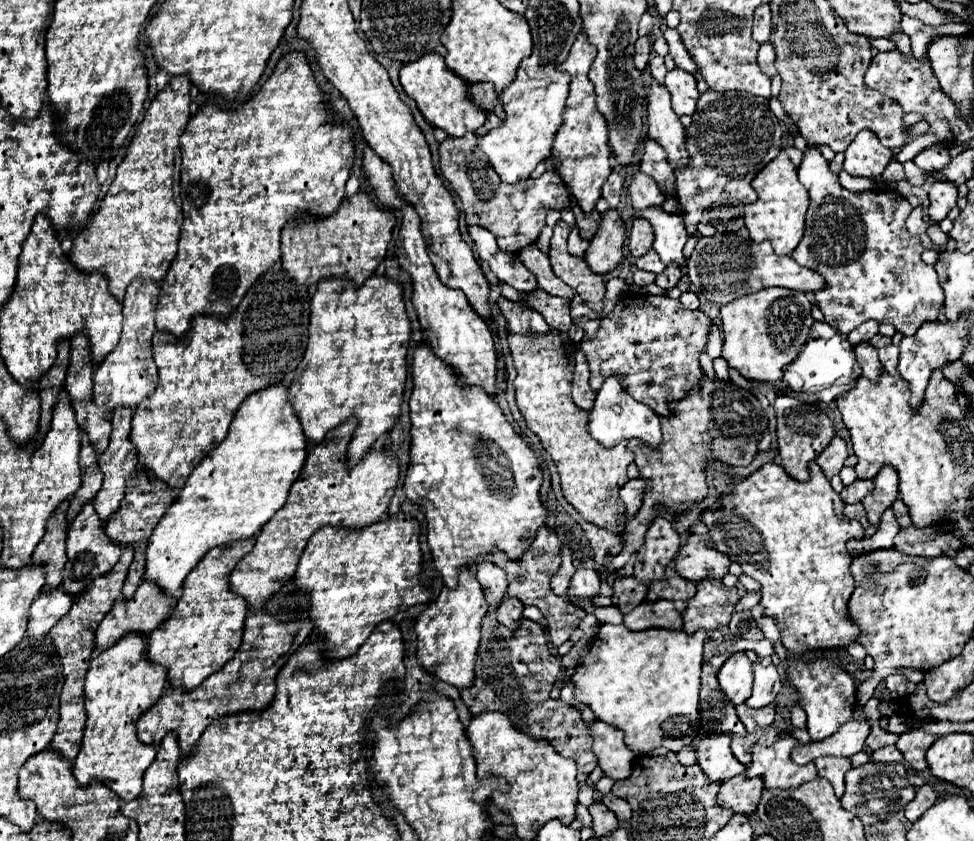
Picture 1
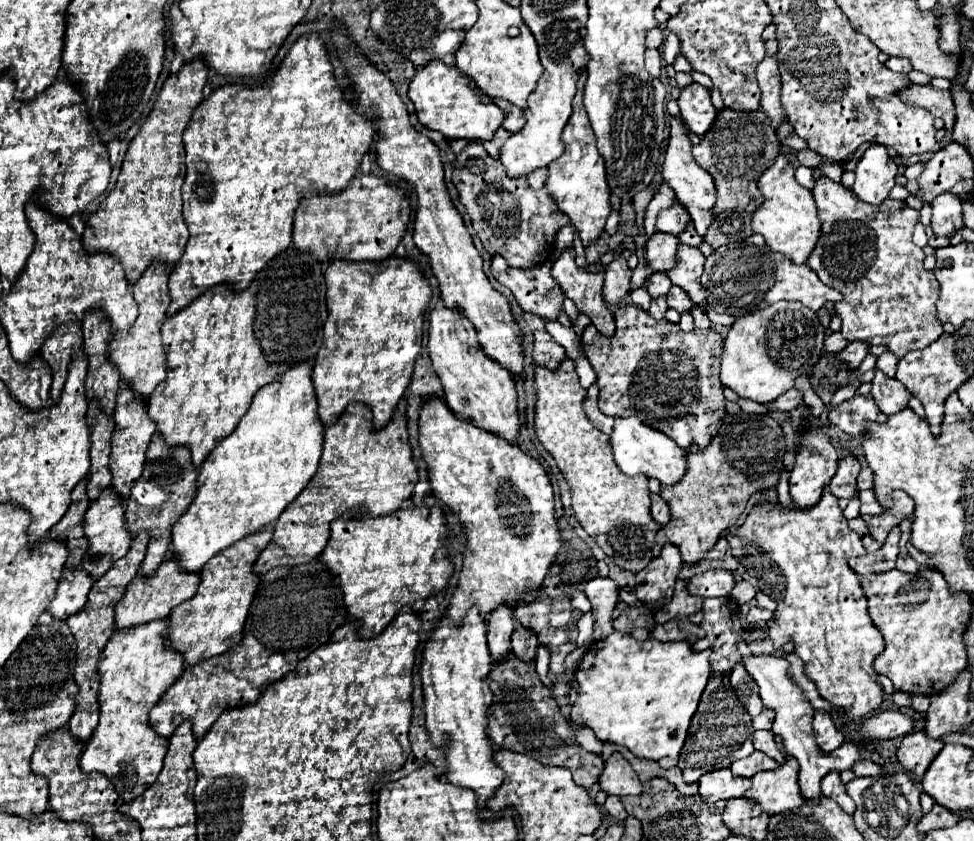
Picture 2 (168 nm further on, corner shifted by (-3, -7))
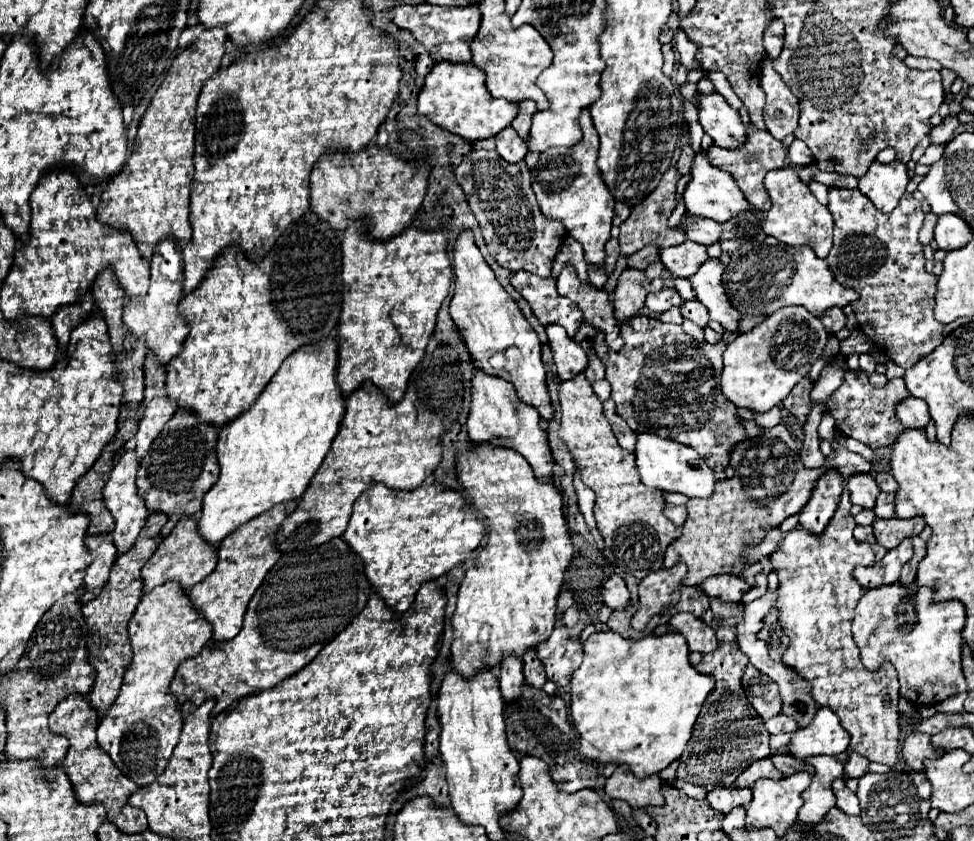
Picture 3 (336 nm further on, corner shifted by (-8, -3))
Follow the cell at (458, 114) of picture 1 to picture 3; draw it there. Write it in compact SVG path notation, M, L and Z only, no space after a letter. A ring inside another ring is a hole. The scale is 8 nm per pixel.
M439 61L433 65L433 69L427 73L425 83L419 93L419 115L425 115L435 125L463 137L465 141L473 143L477 139L495 137L501 129L509 127L511 121L517 117L517 103L495 99L489 95L485 87L485 73L477 69L473 63L449 63Z

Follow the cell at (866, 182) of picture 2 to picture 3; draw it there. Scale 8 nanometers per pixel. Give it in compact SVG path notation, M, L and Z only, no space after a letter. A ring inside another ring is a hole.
M897 159L891 163L875 161L871 163L869 171L859 179L859 191L867 195L879 211L891 213L905 193L907 183L909 177L905 163Z

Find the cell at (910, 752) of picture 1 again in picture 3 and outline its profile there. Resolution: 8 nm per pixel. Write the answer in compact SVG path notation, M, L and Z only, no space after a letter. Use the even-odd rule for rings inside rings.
M913 731L905 741L903 741L903 759L913 771L923 771L923 761L925 759L937 759L937 755L943 755L941 747L931 745L931 735L927 733L917 733Z

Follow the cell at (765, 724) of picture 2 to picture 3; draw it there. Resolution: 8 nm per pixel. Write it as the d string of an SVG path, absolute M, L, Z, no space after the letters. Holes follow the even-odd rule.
M779 713L779 715L773 717L773 719L767 719L767 721L765 721L765 727L767 727L769 733L787 733L787 731L795 731L795 729L797 729L797 725L793 723L793 719L789 719L789 717L783 715L783 713Z

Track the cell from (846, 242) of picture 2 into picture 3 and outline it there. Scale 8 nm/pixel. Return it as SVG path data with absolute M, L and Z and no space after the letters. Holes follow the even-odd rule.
M831 187L827 207L835 219L833 247L827 255L827 265L841 285L859 293L859 299L851 303L857 317L857 327L873 341L873 345L883 349L893 363L901 365L903 369L911 367L917 363L917 359L929 355L937 345L943 343L943 323L933 317L937 277L925 271L923 245L917 237L925 219L921 203L911 193L905 193L891 213L881 213L859 189Z

